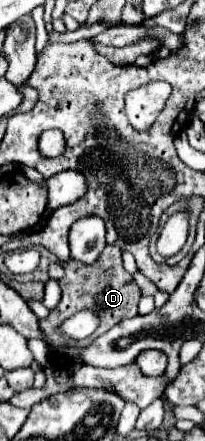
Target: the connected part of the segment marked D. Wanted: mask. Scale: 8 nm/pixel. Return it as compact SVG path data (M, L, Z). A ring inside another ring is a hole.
M106 246L104 252L100 254L100 258L94 264L78 264L76 260L68 260L64 262L66 268L66 276L60 282L62 288L62 298L58 302L58 306L54 310L50 310L50 314L42 320L38 320L40 330L48 342L48 346L56 352L56 348L78 348L84 346L84 342L76 342L64 336L56 336L54 328L56 322L64 322L66 318L70 318L72 314L76 314L78 310L90 308L98 314L100 318L100 326L96 330L94 336L100 336L104 332L108 332L114 324L118 324L120 320L124 320L126 316L136 316L138 314L138 300L140 300L140 288L134 282L132 274L128 274L122 266L122 252L118 246ZM102 272L112 272L112 274L102 274Z

